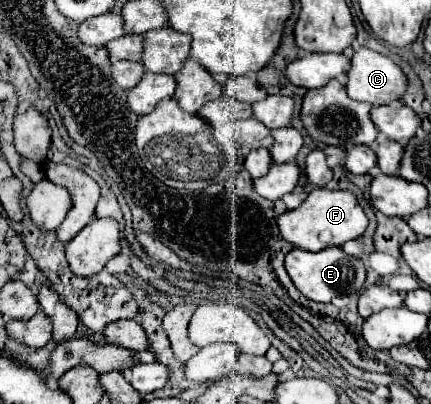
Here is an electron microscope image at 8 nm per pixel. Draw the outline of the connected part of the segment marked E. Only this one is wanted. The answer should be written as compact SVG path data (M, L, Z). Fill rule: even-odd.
M330 247L318 253L304 251L304 249L292 249L286 255L286 271L290 279L294 281L296 289L318 303L330 303L334 297L340 295L354 295L362 291L366 281L366 267L358 257L346 255L340 247Z

